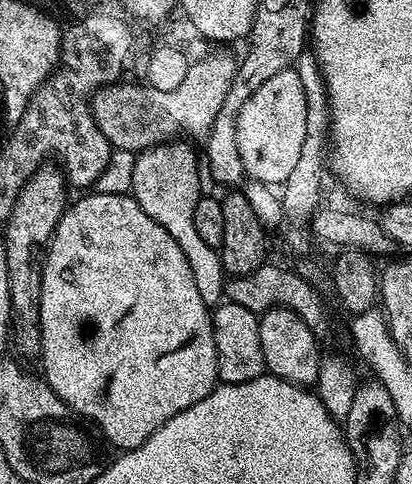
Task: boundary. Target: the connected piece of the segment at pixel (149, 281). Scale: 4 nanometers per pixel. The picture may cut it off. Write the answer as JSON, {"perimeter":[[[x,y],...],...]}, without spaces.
{"perimeter":[[[87,192],[84,198],[79,198],[70,203],[64,210],[61,220],[57,224],[55,234],[51,238],[51,245],[43,260],[43,279],[41,280],[41,292],[39,293],[39,335],[43,352],[42,377],[53,388],[55,395],[61,399],[76,415],[92,418],[99,425],[99,430],[115,446],[120,446],[120,451],[136,450],[142,446],[161,424],[165,424],[173,416],[185,412],[185,408],[193,408],[209,392],[214,390],[219,382],[217,372],[217,352],[213,344],[213,328],[211,327],[211,310],[209,303],[201,300],[201,292],[197,292],[197,283],[193,280],[193,268],[189,268],[189,260],[185,260],[185,252],[153,220],[140,206],[135,203],[134,197],[127,194],[101,194]]]}

